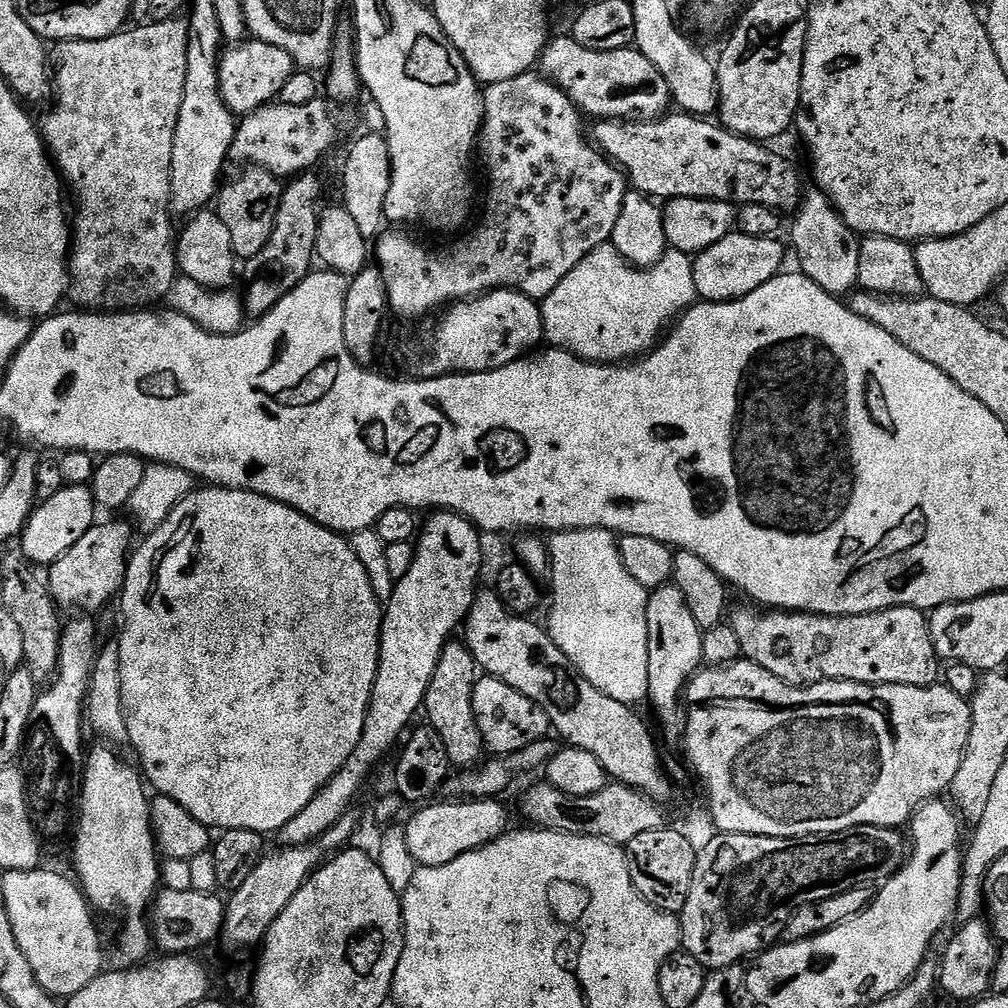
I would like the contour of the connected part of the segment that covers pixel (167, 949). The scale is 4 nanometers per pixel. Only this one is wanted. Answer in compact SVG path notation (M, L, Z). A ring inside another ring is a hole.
M166 888L157 891L146 912L146 924L150 929L151 939L155 947L157 944L161 948L161 953L192 954L197 951L195 948L204 948L215 936L217 939L221 935L225 901L219 900L219 895Z

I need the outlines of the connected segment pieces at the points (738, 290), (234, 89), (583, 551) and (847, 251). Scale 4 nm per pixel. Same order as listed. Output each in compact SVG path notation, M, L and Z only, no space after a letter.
M733 230L722 242L714 242L705 252L696 253L692 261L692 277L696 295L709 304L725 304L731 300L746 298L758 286L781 275L784 264L784 248L779 239L767 236L754 238Z
M255 38L245 39L229 47L218 61L220 94L224 99L224 105L237 118L250 115L265 104L273 103L279 97L282 86L286 86L286 82L297 68L290 54L286 54L284 50L278 50L278 46L270 46Z
M601 528L554 532L547 537L552 572L552 605L546 631L569 665L614 702L631 705L632 695L648 695L648 645L632 637L634 582L622 566L618 540Z
M819 190L805 191L800 206L792 220L792 248L796 251L799 271L810 282L814 282L826 294L837 298L847 297L857 291L858 258L860 257L861 237L846 226L844 219L836 213L836 208L828 201L828 196Z

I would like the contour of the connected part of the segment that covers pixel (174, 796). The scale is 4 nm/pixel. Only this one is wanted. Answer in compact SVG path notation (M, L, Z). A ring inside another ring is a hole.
M204 486L199 490L194 490L186 497L181 504L167 516L153 532L147 533L143 537L144 541L139 541L138 547L131 553L128 562L128 571L124 573L124 587L118 593L120 600L120 646L119 671L120 671L120 702L122 710L122 728L128 731L128 740L132 743L132 748L136 751L136 756L140 759L138 763L139 771L143 779L149 785L156 787L155 791L161 796L168 796L178 806L182 806L198 822L202 822L209 830L227 830L237 828L238 830L254 830L261 834L279 833L280 829L298 814L312 801L321 788L325 788L338 774L338 770L344 765L354 750L362 736L364 729L364 719L368 713L368 703L372 697L372 686L376 681L376 667L380 661L380 618L382 615L381 601L376 599L374 590L368 582L368 576L364 568L358 562L351 543L341 533L332 532L329 528L323 528L310 518L306 518L300 512L295 512L293 508L288 508L285 504L280 504L277 500L271 500L265 496L259 496L253 492L243 492L233 488L218 488L215 486Z

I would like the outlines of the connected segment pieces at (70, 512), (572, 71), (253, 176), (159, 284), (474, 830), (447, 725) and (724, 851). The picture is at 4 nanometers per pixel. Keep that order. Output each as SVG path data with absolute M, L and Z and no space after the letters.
M69 484L63 486L49 500L41 500L37 503L31 518L26 522L23 532L18 537L19 551L33 565L51 566L86 530L90 530L92 525L97 523L98 505L96 499L92 497L92 489L88 486L74 486Z
M571 34L553 35L540 56L538 68L544 79L559 86L585 117L596 116L592 118L597 121L659 120L672 104L666 78L654 70L654 62L650 62L650 58L646 58L635 46L622 50L586 50L574 42Z
M248 166L241 172L244 172L241 176L234 177L229 184L227 181L219 189L214 201L214 211L222 218L222 222L226 222L226 230L230 230L230 246L234 254L241 261L247 262L254 258L254 254L258 254L258 250L262 250L262 246L266 246L266 238L270 238L282 184L274 173L264 168Z
M173 18L171 20L157 20L155 22L144 22L139 26L132 26L127 30L115 32L113 36L107 36L101 40L61 40L55 45L56 58L54 54L54 103L51 105L52 112L44 116L44 121L39 121L38 131L44 141L45 148L48 149L48 155L54 161L63 183L76 195L76 216L74 212L74 231L72 232L72 247L70 249L70 259L68 261L68 270L70 273L70 287L66 293L67 299L73 300L75 307L80 310L90 312L134 312L147 309L165 299L170 290L170 282L174 282L178 275L176 266L176 241L174 239L174 228L172 232L172 220L170 215L170 174L172 173L172 159L174 158L174 134L178 126L178 114L182 110L182 94L186 90L186 54L188 53L188 21L184 18Z
M452 798L449 801L449 804L432 802L413 811L416 813L409 818L408 824L403 825L406 846L410 848L410 854L421 868L446 866L446 862L454 862L454 858L478 850L483 844L494 842L509 831L508 812L500 805L499 799Z
M449 642L440 651L424 695L422 712L428 715L427 727L433 728L438 734L448 763L456 770L477 767L486 752L473 720L472 691L477 679L478 669L467 646L462 642Z
M858 826L833 836L802 836L798 840L733 832L713 835L713 840L699 849L686 906L678 913L683 951L698 958L705 970L735 968L747 961L747 956L759 957L781 939L784 924L802 906L846 894L846 890L871 889L891 878L906 859L906 840L900 835L895 828L878 826Z

